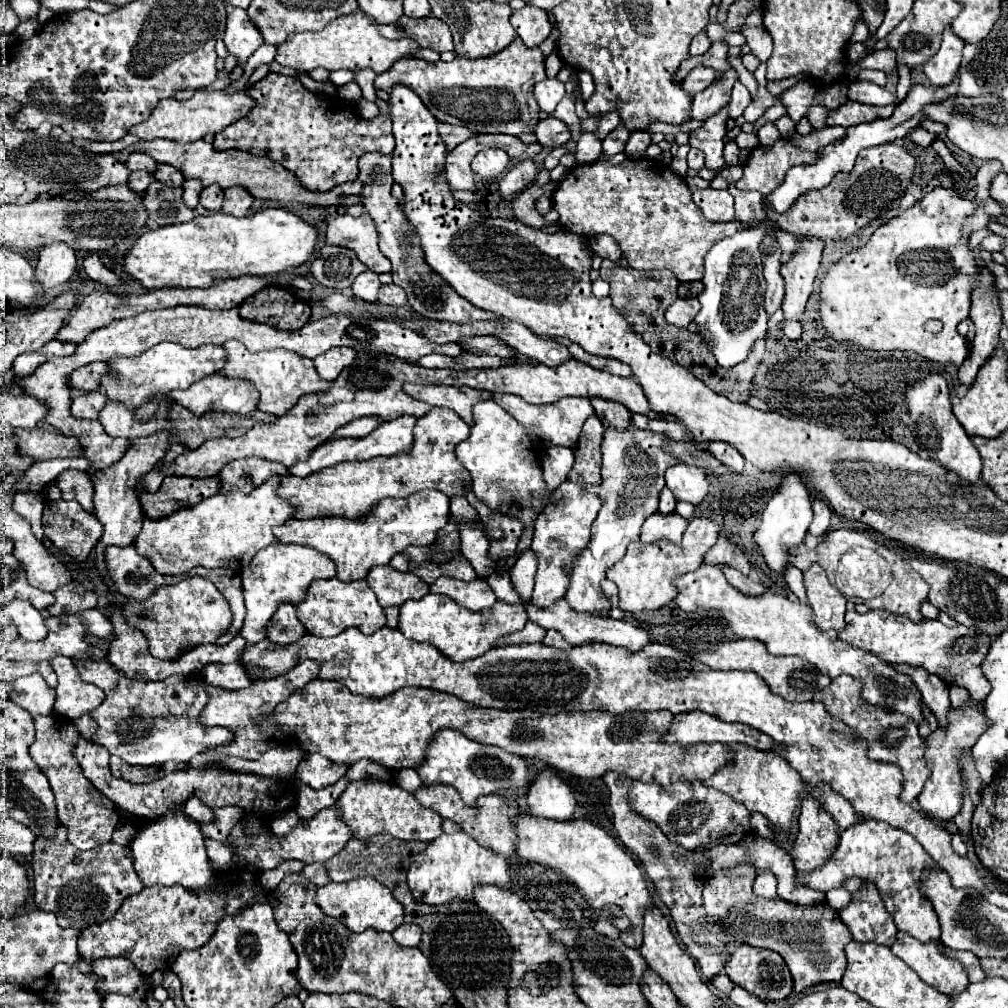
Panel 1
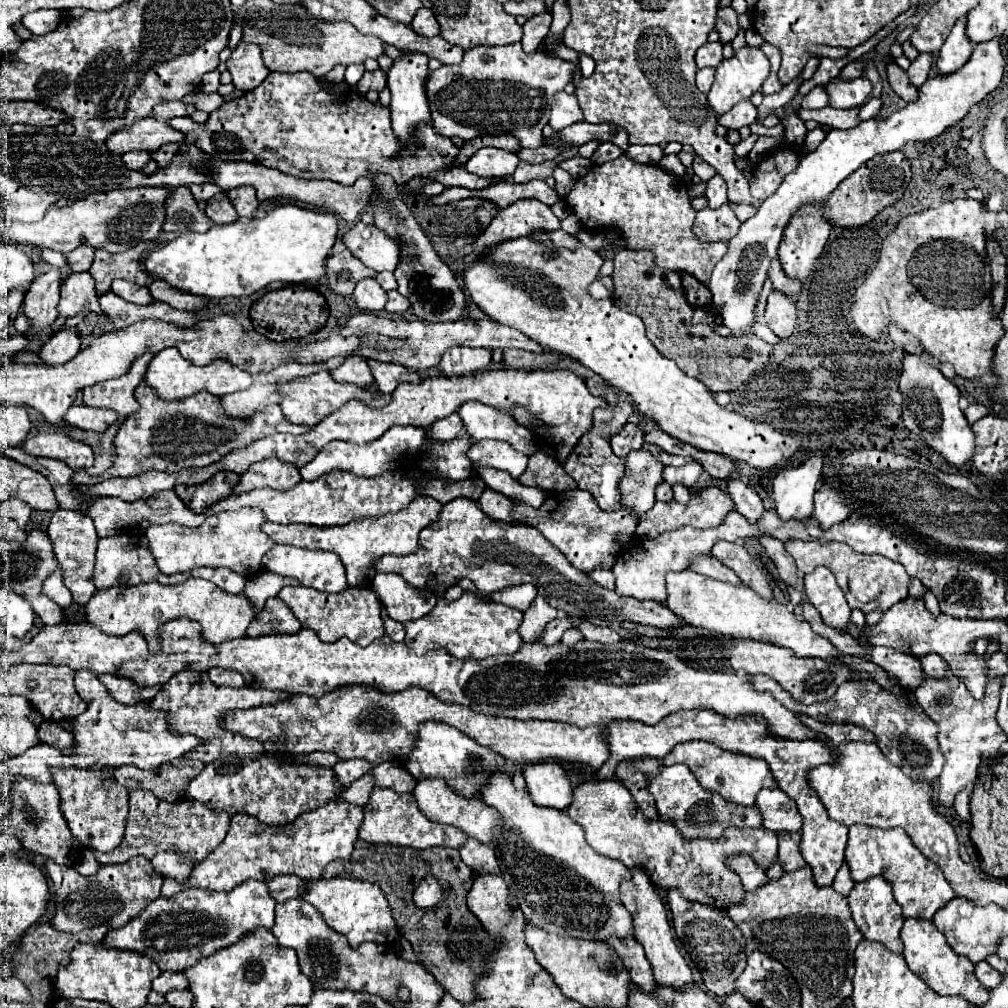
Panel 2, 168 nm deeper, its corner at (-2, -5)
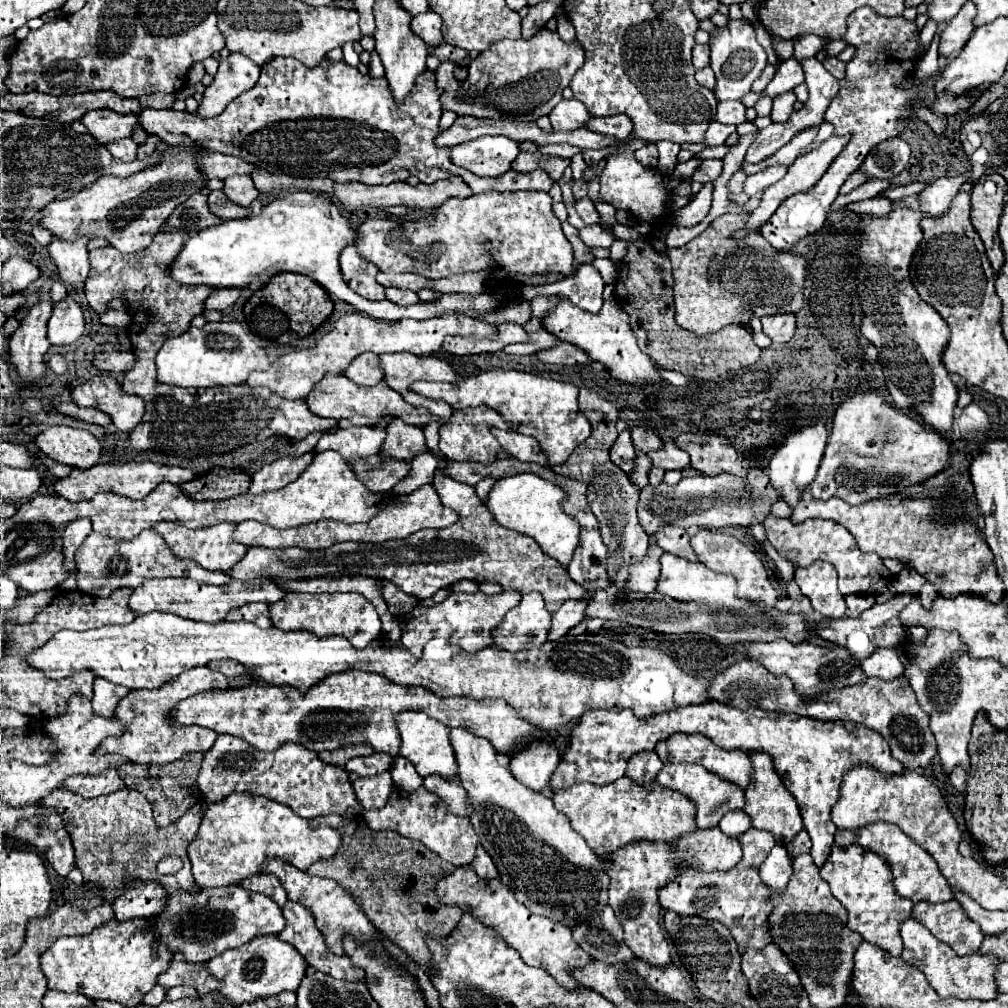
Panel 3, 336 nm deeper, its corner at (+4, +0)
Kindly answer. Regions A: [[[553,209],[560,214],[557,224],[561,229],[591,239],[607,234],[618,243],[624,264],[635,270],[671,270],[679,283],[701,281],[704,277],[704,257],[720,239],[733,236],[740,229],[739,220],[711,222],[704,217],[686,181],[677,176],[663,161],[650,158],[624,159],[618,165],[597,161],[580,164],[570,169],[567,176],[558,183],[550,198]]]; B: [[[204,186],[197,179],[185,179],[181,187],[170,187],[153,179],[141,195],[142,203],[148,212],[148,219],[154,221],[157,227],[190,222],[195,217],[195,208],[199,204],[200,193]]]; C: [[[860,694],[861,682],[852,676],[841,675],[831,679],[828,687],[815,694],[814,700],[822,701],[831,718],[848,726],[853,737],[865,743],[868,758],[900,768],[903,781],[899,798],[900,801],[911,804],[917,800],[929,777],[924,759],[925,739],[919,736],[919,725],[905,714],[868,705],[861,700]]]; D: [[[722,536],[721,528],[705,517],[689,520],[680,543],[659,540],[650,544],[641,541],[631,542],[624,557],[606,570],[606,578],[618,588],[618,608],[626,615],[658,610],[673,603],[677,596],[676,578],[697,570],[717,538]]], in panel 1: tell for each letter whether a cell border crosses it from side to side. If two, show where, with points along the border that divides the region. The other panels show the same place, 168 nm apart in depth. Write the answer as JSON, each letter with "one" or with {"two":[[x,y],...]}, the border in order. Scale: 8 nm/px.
{"A":"one","B":{"two":[[181,186],[183,203],[194,210]]},"C":"one","D":"one"}

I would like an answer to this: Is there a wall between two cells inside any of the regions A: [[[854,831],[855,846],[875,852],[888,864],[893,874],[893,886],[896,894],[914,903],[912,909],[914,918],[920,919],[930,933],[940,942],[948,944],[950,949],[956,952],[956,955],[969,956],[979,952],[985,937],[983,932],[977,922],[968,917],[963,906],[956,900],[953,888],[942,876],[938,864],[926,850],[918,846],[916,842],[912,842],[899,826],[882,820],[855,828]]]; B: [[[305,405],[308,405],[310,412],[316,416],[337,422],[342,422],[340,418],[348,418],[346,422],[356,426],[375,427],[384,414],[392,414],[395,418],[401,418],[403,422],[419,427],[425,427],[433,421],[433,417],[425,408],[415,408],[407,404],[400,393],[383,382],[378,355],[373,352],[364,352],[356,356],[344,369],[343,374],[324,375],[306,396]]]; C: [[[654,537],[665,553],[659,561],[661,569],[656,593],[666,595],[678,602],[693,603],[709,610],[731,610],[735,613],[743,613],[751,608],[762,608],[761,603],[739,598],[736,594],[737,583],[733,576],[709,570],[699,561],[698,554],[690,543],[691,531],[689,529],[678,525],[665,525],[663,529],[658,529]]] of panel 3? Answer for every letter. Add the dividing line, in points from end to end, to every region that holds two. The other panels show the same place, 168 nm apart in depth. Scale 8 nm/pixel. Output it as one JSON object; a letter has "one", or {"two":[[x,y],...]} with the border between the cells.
{"A":{"two":[[954,897],[938,902],[921,900],[914,905]]},"B":{"two":[[342,375],[360,385],[369,386],[374,385],[380,380],[382,381]]},"C":{"two":[[665,553],[673,553],[690,561],[699,562]]}}

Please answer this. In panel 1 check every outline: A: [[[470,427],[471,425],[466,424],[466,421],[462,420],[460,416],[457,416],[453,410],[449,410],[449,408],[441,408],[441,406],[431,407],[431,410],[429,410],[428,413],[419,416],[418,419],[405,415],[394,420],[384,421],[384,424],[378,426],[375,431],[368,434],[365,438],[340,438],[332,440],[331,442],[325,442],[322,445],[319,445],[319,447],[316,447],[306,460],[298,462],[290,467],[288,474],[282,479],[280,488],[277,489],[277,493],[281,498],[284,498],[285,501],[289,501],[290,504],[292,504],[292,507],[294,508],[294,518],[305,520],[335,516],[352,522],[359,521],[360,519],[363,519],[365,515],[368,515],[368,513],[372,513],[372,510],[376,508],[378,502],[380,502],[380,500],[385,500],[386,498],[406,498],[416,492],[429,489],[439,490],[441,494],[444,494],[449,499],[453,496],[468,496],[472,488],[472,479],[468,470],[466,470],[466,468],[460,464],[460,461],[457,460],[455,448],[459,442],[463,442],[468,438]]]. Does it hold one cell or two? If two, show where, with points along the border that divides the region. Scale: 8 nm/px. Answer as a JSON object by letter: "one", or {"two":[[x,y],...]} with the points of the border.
{"A":{"two":[[417,419],[412,429],[411,448],[405,452],[343,461],[305,476],[288,474]]}}

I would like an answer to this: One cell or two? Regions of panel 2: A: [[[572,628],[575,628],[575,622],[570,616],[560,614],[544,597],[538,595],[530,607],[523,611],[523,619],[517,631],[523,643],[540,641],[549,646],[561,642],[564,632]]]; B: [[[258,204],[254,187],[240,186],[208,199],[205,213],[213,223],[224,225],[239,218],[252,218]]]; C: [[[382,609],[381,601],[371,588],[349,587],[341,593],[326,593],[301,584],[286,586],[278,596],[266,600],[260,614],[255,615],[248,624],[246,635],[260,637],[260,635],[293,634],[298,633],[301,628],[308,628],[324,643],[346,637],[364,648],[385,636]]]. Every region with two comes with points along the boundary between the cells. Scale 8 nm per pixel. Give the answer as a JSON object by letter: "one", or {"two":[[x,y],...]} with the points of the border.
{"A":{"two":[[561,614],[557,615],[543,628],[540,640]]},"B":{"two":[[227,192],[229,201],[239,217]]},"C":{"two":[[276,596],[292,612],[301,627]]}}

